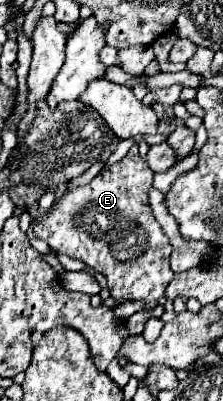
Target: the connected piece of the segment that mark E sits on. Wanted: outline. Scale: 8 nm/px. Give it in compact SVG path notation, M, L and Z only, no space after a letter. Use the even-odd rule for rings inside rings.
M134 145L126 157L114 165L108 165L100 175L96 175L88 185L80 185L68 189L52 209L52 213L34 225L34 233L38 239L44 239L54 253L66 253L72 259L78 259L98 273L102 273L108 281L110 295L114 299L132 297L134 301L146 301L146 311L156 307L156 301L164 295L168 283L174 273L170 269L170 241L164 237L158 221L152 217L152 209L148 205L148 189L152 187L154 173L148 169L146 161L138 153L138 145Z

